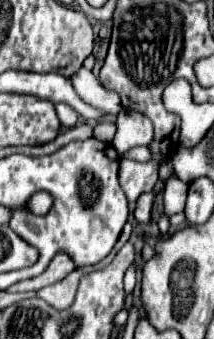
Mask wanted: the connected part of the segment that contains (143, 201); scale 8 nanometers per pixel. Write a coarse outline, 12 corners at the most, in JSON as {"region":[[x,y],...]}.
{"region":[[153,192],[137,200],[133,216],[139,224],[151,220]]}

